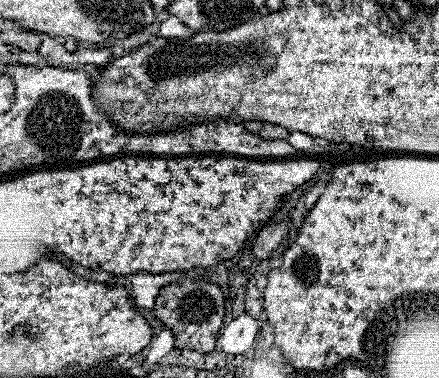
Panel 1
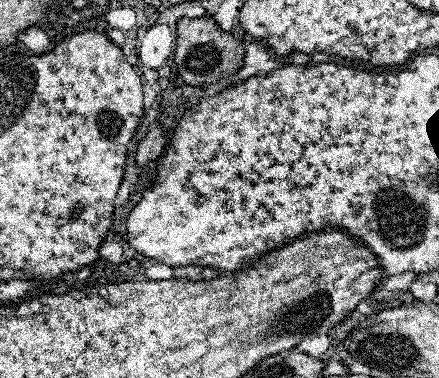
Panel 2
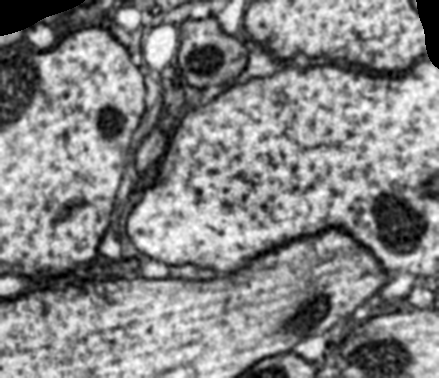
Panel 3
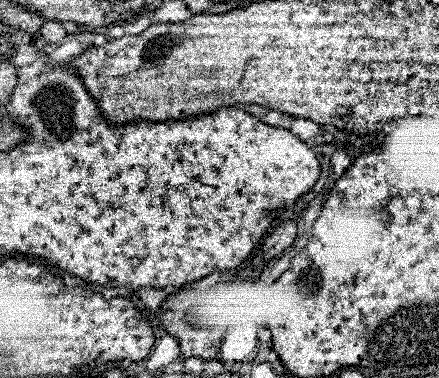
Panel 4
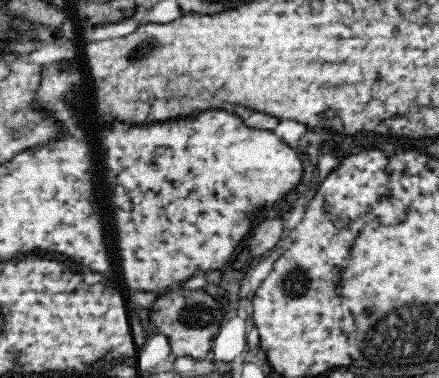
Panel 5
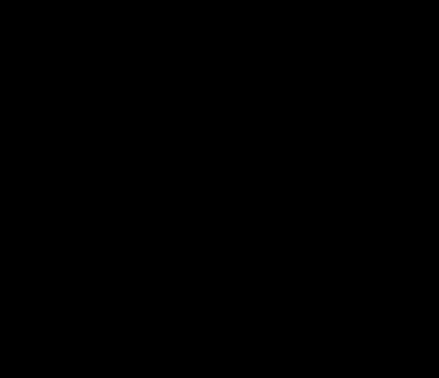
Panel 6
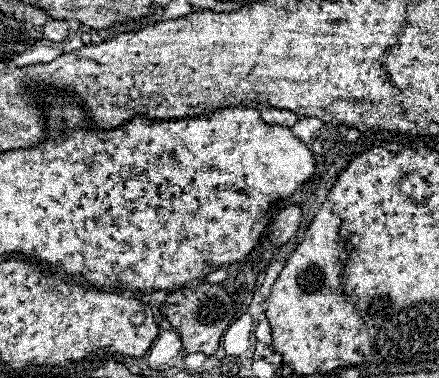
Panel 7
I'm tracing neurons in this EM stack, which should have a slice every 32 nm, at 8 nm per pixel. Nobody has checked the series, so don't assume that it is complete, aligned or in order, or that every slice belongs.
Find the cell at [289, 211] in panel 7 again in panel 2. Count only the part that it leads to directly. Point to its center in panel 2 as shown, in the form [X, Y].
[149, 147]

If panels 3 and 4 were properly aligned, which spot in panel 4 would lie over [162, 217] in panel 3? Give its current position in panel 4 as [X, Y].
[282, 177]

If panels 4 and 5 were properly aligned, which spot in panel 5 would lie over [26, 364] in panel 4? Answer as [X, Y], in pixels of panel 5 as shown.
[42, 362]

